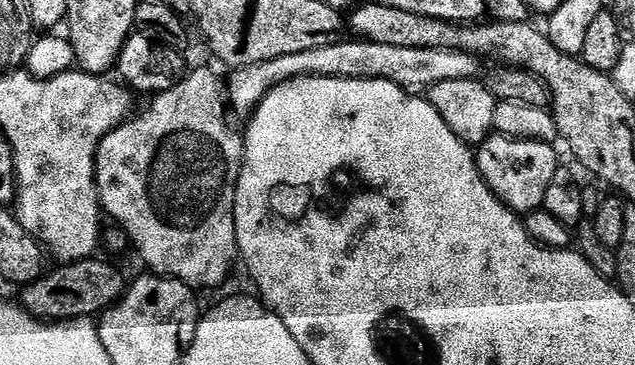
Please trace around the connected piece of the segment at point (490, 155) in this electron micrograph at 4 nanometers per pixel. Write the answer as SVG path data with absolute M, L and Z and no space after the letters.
M492 134L478 145L477 163L483 180L501 203L516 214L530 214L542 209L545 190L561 166L552 145L538 140L513 140L510 136Z

